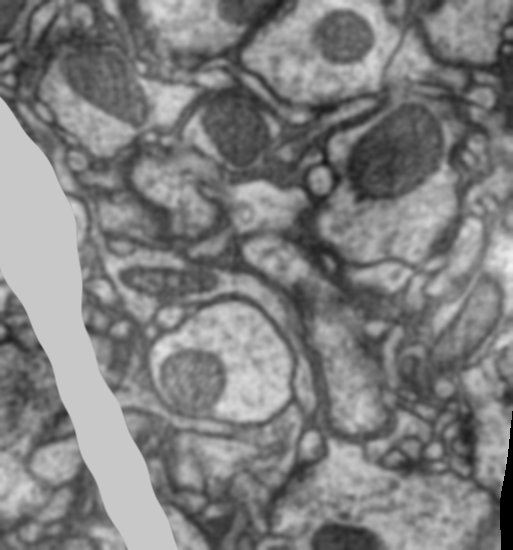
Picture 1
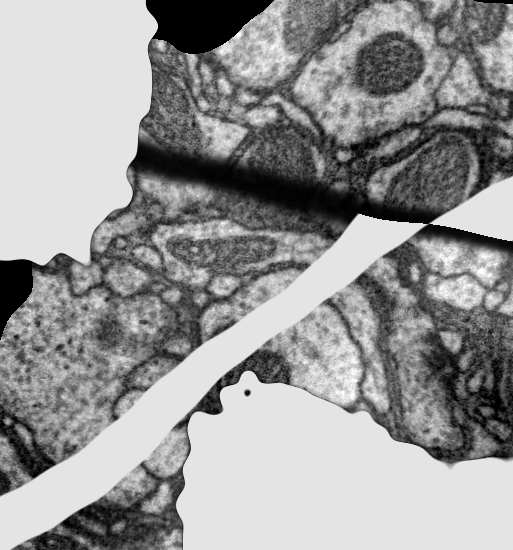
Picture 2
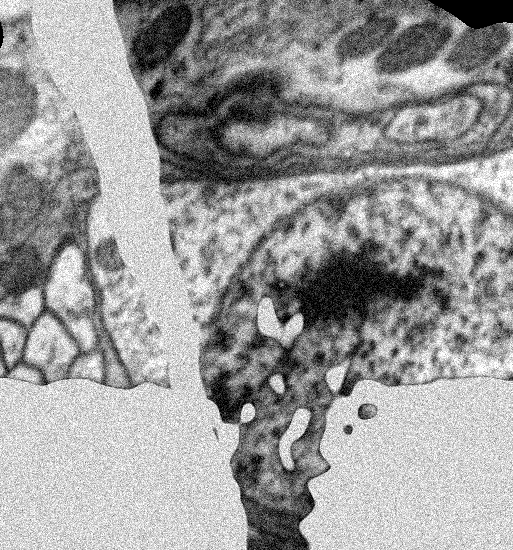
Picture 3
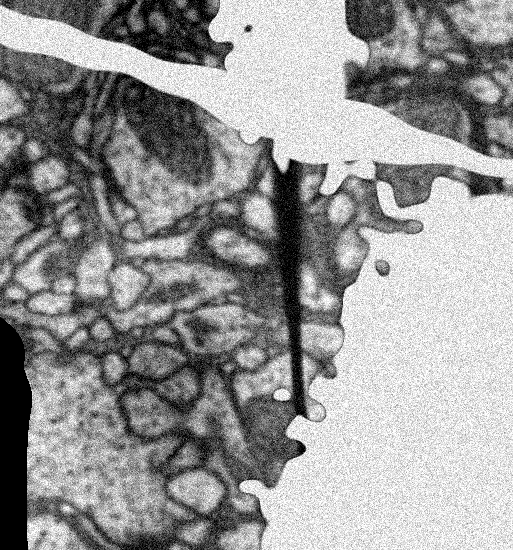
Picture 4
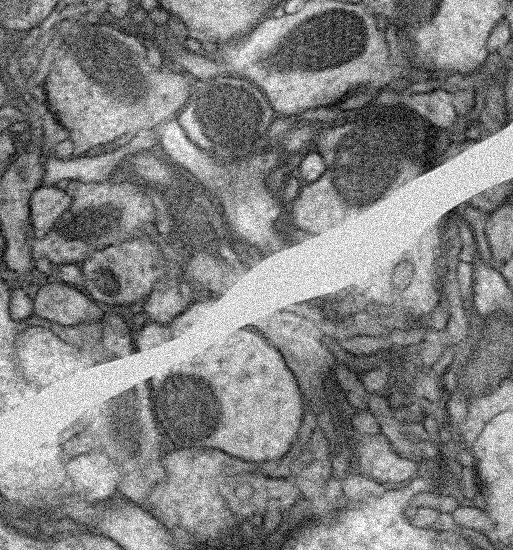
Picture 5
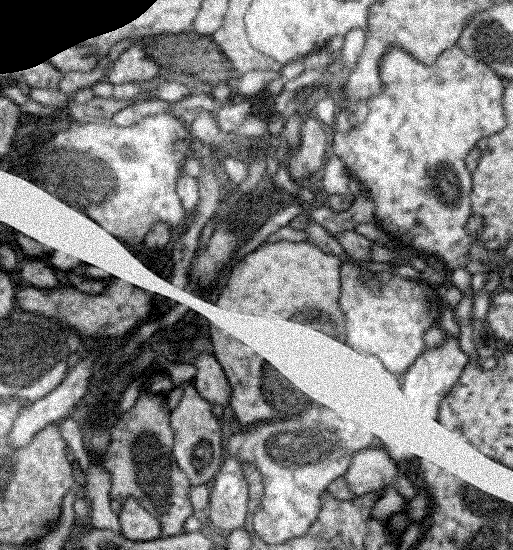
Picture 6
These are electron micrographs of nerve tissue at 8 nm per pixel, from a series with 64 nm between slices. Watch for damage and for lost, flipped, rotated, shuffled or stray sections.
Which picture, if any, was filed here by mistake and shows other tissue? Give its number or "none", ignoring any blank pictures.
3

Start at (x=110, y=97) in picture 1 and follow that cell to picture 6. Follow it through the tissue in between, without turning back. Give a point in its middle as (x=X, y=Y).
(x=2, y=495)

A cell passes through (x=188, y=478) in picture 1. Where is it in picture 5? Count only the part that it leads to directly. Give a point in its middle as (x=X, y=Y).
(x=191, y=500)

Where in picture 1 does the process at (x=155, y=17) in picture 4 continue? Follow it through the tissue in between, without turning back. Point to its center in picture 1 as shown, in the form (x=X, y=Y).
(x=82, y=15)

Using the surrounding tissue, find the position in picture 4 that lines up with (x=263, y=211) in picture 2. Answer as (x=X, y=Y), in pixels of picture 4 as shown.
(x=273, y=303)

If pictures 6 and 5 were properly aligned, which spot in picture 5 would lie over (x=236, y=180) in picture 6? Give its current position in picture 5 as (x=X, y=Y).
(x=366, y=377)

